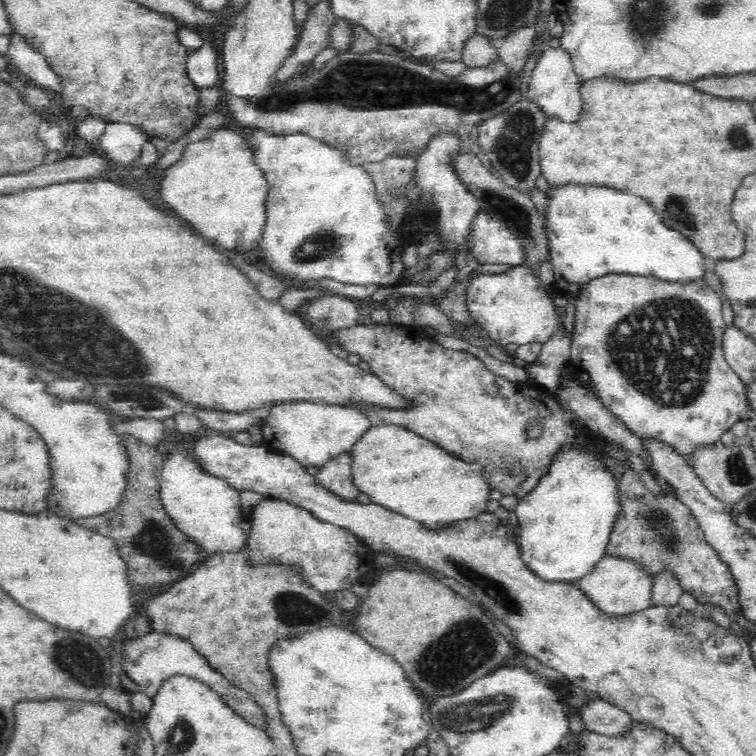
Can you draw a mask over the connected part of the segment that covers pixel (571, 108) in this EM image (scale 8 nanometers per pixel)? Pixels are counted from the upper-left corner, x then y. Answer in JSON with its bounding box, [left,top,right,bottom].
[527,46,583,122]

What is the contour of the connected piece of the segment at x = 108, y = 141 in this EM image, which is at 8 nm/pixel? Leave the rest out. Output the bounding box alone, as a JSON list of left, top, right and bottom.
[100,123,149,167]

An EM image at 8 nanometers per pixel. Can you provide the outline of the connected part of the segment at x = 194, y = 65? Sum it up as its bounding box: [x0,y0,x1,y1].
[186,46,218,89]

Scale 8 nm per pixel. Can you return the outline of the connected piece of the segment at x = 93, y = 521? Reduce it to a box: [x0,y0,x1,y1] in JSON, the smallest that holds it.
[77,435,208,584]

